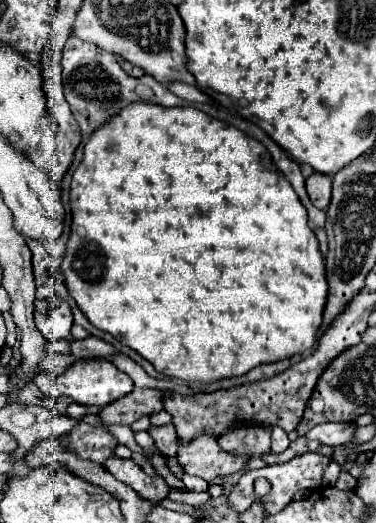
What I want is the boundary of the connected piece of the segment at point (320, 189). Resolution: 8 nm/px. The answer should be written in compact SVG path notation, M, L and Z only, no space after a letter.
M311 174L307 178L307 194L315 208L327 210L331 202L331 176L327 174Z

